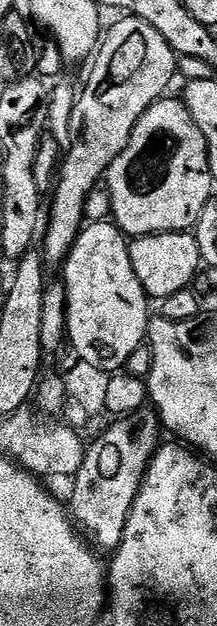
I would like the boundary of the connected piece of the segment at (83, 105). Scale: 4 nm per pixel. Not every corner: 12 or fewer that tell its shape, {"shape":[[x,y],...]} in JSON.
{"shape":[[132,16],[110,30],[73,109],[43,253],[60,267],[87,196],[166,97],[178,54]]}

